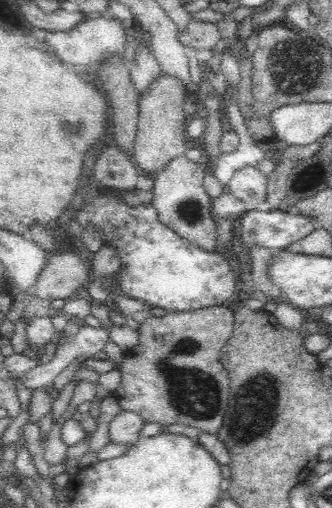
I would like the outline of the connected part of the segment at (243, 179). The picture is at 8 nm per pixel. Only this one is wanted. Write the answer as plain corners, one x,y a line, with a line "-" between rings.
254,166
238,169
228,185
230,194
250,208
267,199
267,177

